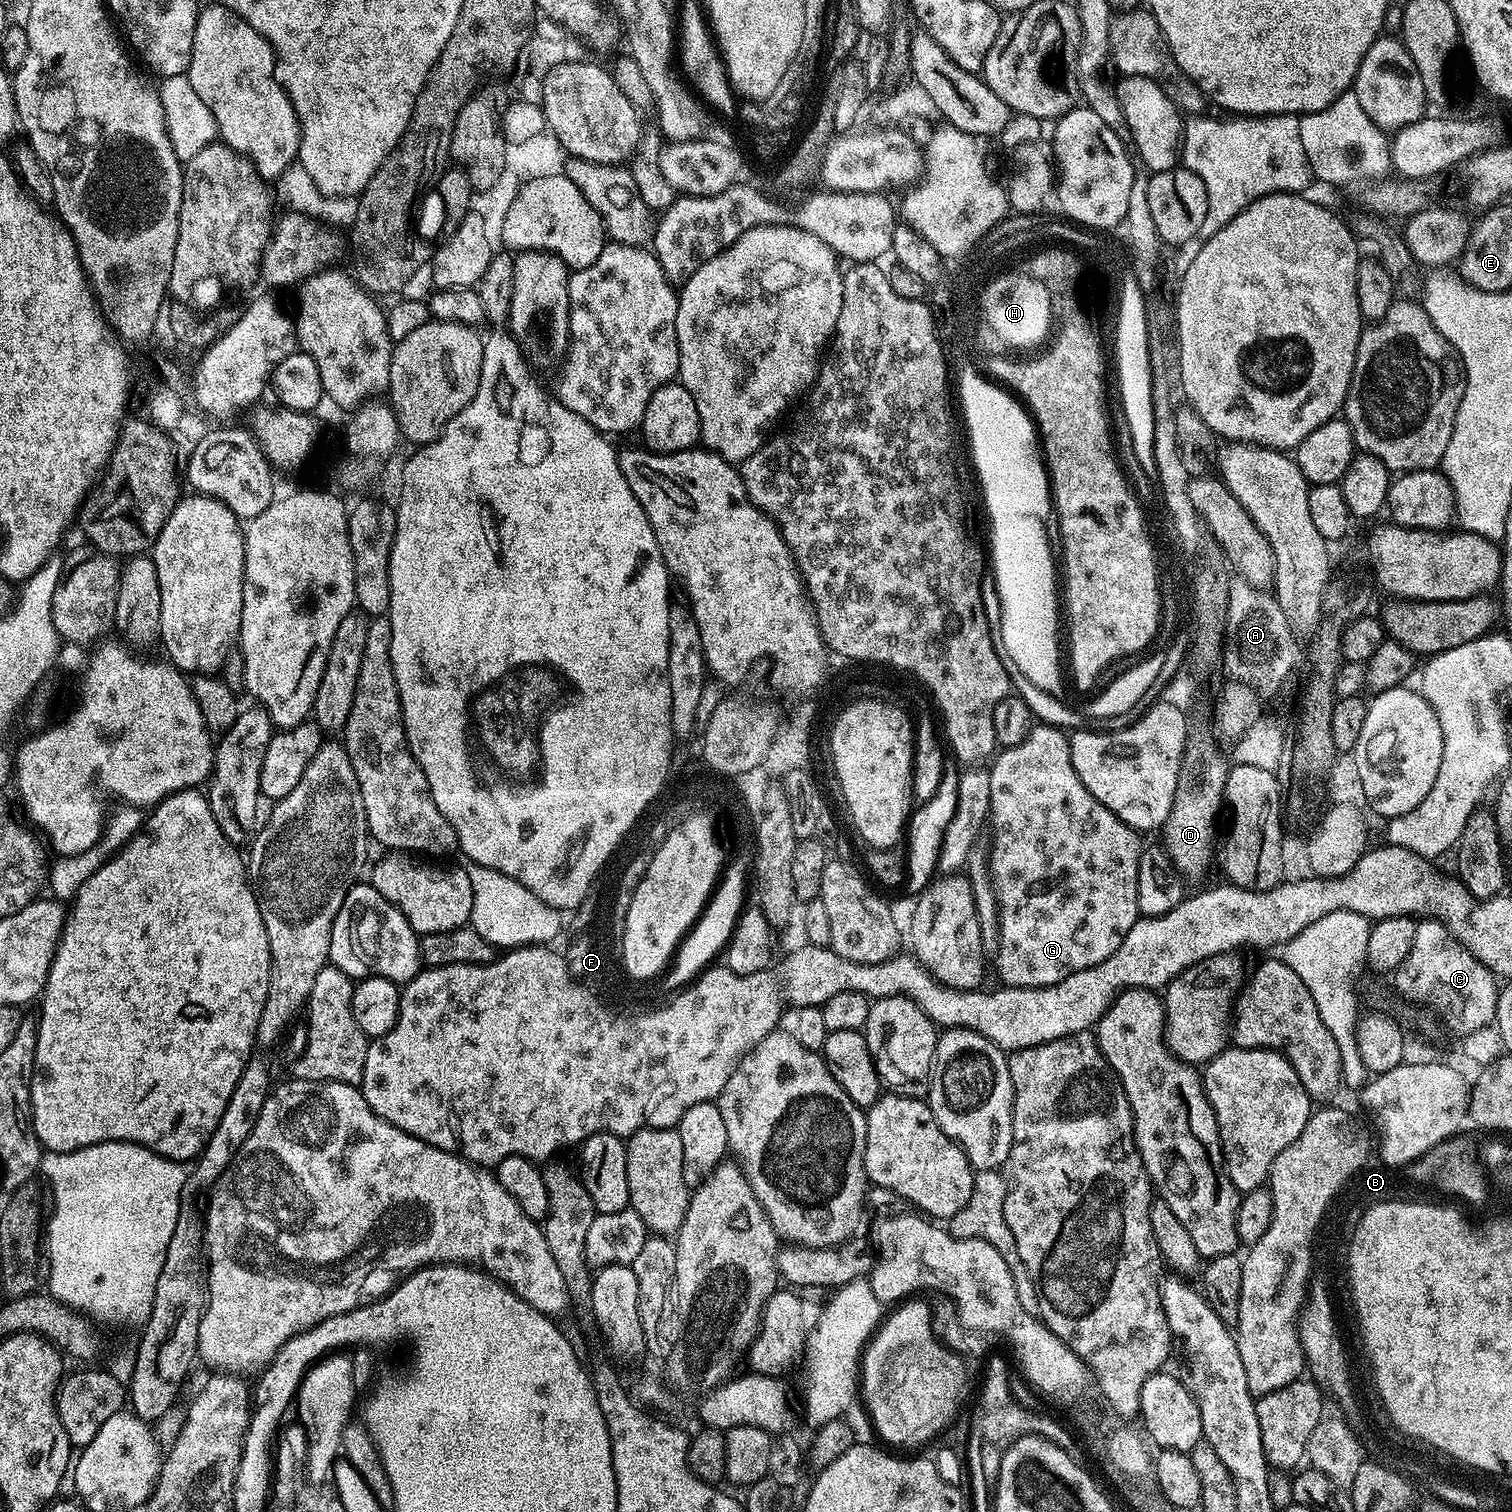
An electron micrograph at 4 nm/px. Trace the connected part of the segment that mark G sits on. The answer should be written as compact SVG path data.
M1033 727L1032 733L1022 742L1018 742L1018 746L1003 749L991 761L990 832L991 828L990 875L1000 905L1000 942L994 959L996 968L1004 979L1001 981L1013 988L1045 988L1062 982L1062 978L1078 970L1086 970L1090 966L1098 966L1098 962L1106 962L1106 958L1110 958L1110 954L1114 954L1114 950L1122 946L1122 938L1130 934L1130 926L1134 926L1134 922L1141 919L1138 906L1138 862L1142 851L1142 836L1129 824L1119 820L1109 808L1102 806L1102 802L1098 802L1098 798L1094 798L1094 794L1090 794L1090 790L1082 786L1082 778L1078 778L1078 770L1074 770L1069 737L1059 727Z

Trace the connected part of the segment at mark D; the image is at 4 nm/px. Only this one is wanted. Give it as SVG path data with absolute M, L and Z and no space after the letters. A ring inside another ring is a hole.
M1200 740L1190 742L1184 748L1184 757L1182 766L1178 770L1178 786L1174 790L1174 806L1170 806L1170 814L1166 818L1162 835L1162 847L1172 860L1173 869L1181 877L1189 881L1196 880L1199 876L1204 876L1208 872L1208 867L1212 864L1212 851L1217 851L1218 840L1216 844L1216 819L1220 816L1220 807L1223 809L1226 804L1224 791L1226 790L1226 780L1228 778L1228 769L1230 760L1220 753L1220 748L1212 740Z

